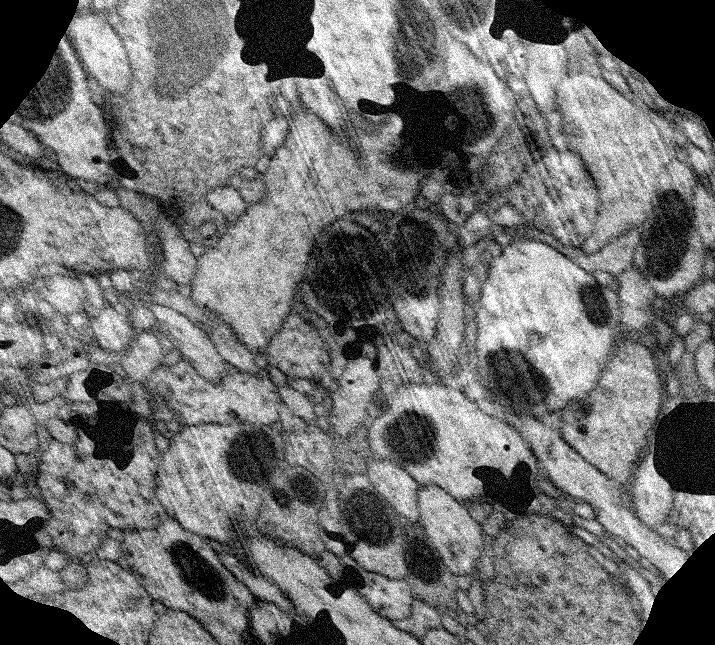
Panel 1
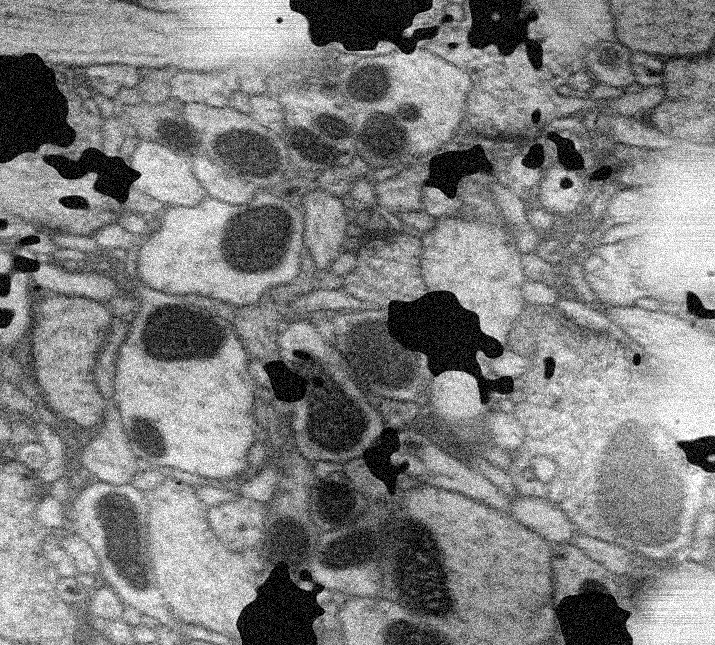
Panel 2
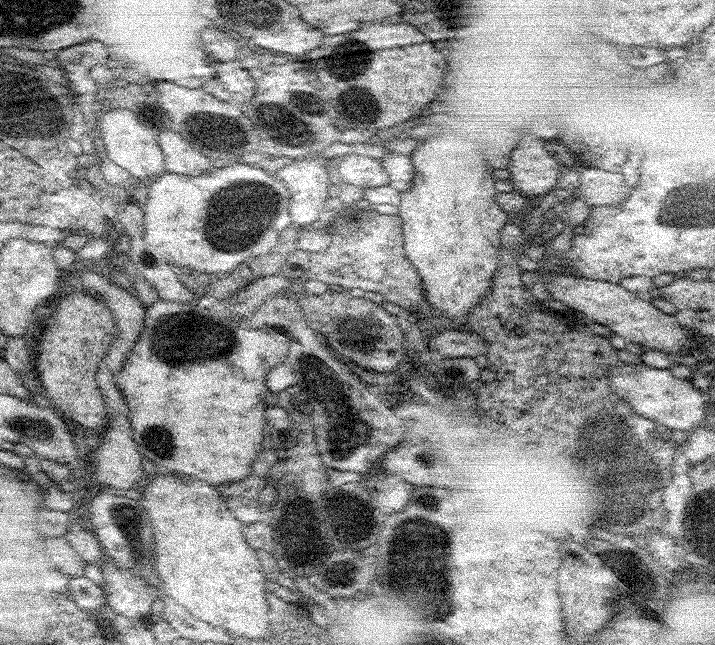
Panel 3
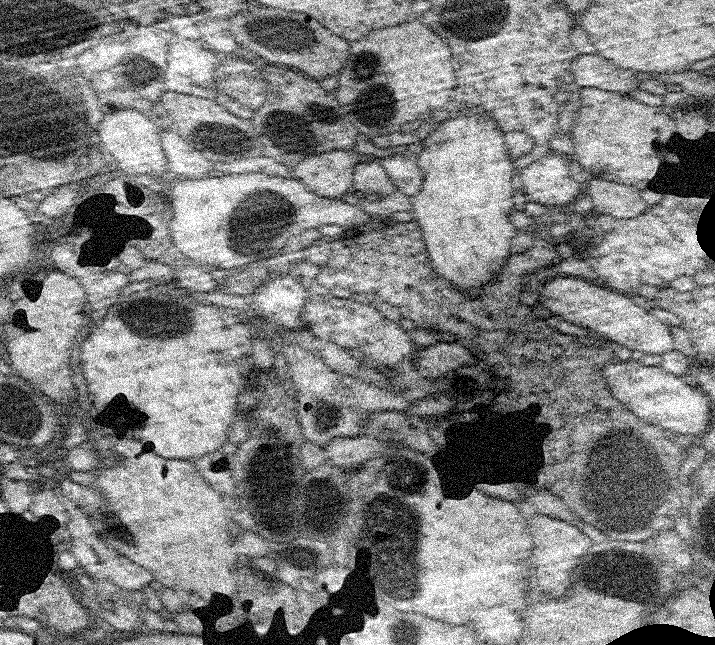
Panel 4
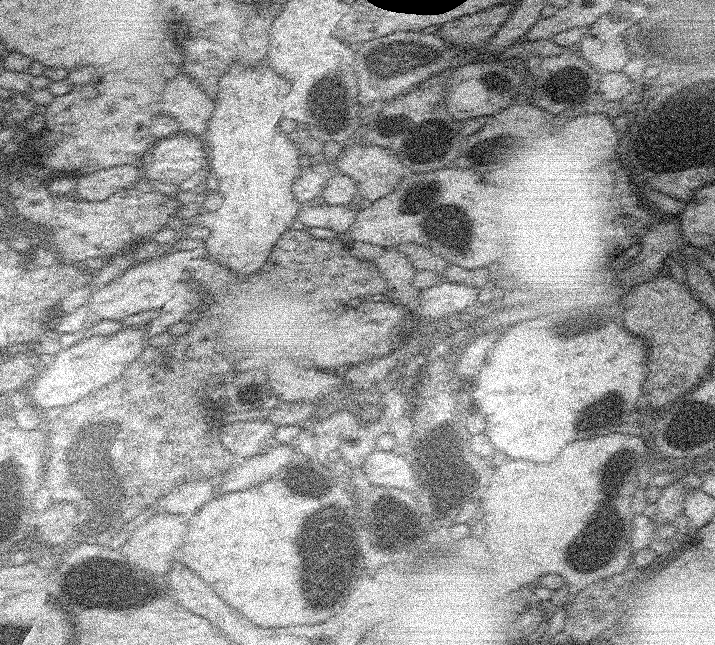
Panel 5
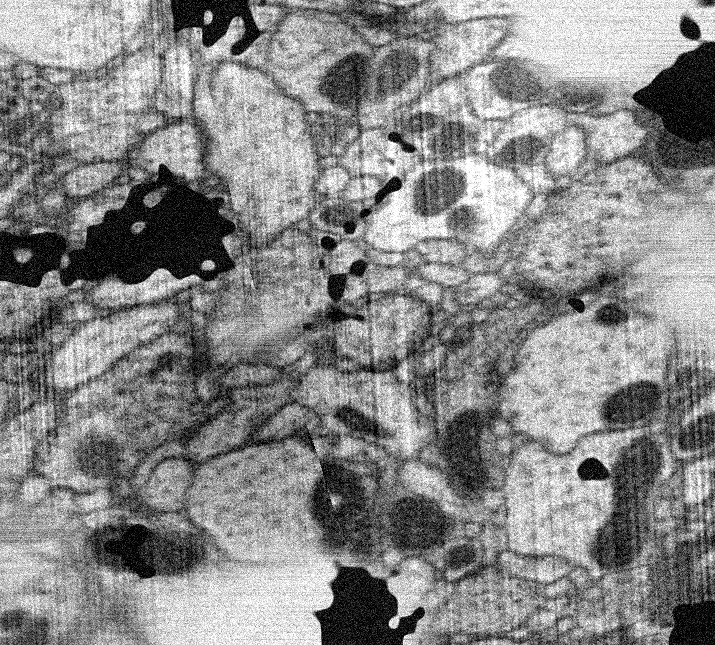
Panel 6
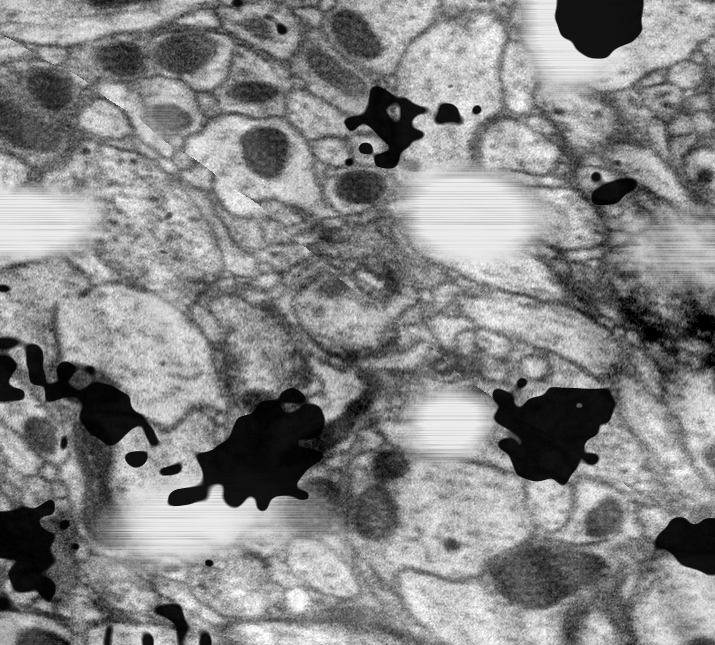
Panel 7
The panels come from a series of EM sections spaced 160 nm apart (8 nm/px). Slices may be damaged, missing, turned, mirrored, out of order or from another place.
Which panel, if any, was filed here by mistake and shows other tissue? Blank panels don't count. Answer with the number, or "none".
none

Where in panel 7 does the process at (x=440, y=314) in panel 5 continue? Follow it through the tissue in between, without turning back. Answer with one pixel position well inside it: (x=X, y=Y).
(x=242, y=263)

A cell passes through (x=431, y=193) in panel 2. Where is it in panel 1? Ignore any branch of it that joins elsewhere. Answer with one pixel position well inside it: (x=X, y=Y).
(x=187, y=336)

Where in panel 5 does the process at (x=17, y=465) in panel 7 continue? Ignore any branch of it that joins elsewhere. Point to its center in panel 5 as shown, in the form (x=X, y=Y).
(x=666, y=508)

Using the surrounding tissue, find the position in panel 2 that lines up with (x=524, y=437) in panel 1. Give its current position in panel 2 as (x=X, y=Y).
(x=157, y=301)

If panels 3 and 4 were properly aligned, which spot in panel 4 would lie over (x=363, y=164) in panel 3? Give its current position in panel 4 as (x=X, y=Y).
(x=381, y=179)

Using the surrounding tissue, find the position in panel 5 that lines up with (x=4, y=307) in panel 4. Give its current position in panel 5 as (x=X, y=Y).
(x=702, y=322)

